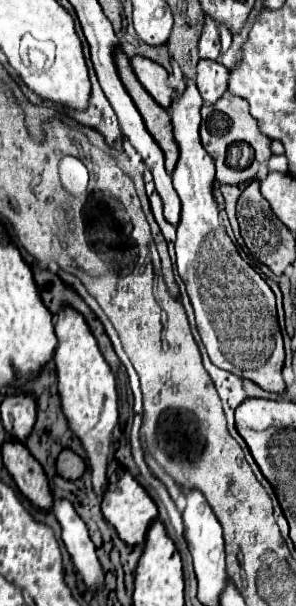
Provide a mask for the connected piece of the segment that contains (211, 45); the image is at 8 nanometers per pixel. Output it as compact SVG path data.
M206 17L206 23L202 27L202 35L198 41L198 53L200 59L218 59L220 57L220 37L218 37L218 27L214 19Z

